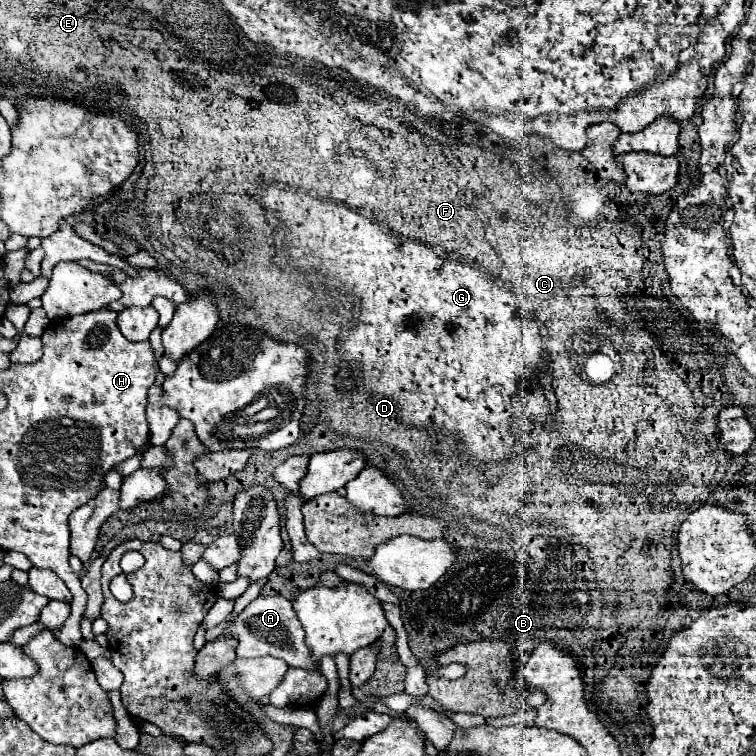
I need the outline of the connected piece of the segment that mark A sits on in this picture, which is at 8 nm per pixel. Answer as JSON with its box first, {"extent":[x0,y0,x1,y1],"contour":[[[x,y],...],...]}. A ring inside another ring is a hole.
{"extent":[226,595,320,669],"contour":[[[282,595],[276,597],[256,597],[226,631],[238,639],[238,657],[264,657],[272,655],[284,659],[290,667],[300,669],[318,669],[320,665],[312,659],[312,651],[304,645],[304,629],[292,609],[292,603]]]}

